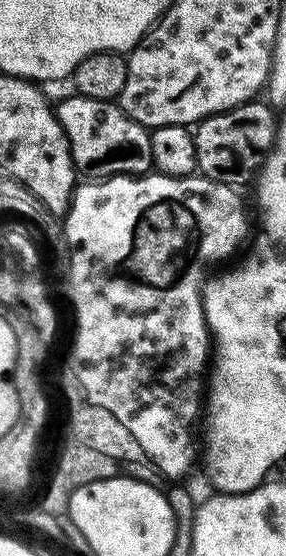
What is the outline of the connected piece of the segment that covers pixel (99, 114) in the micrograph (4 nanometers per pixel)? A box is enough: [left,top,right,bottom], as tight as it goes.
[55,93,154,179]

